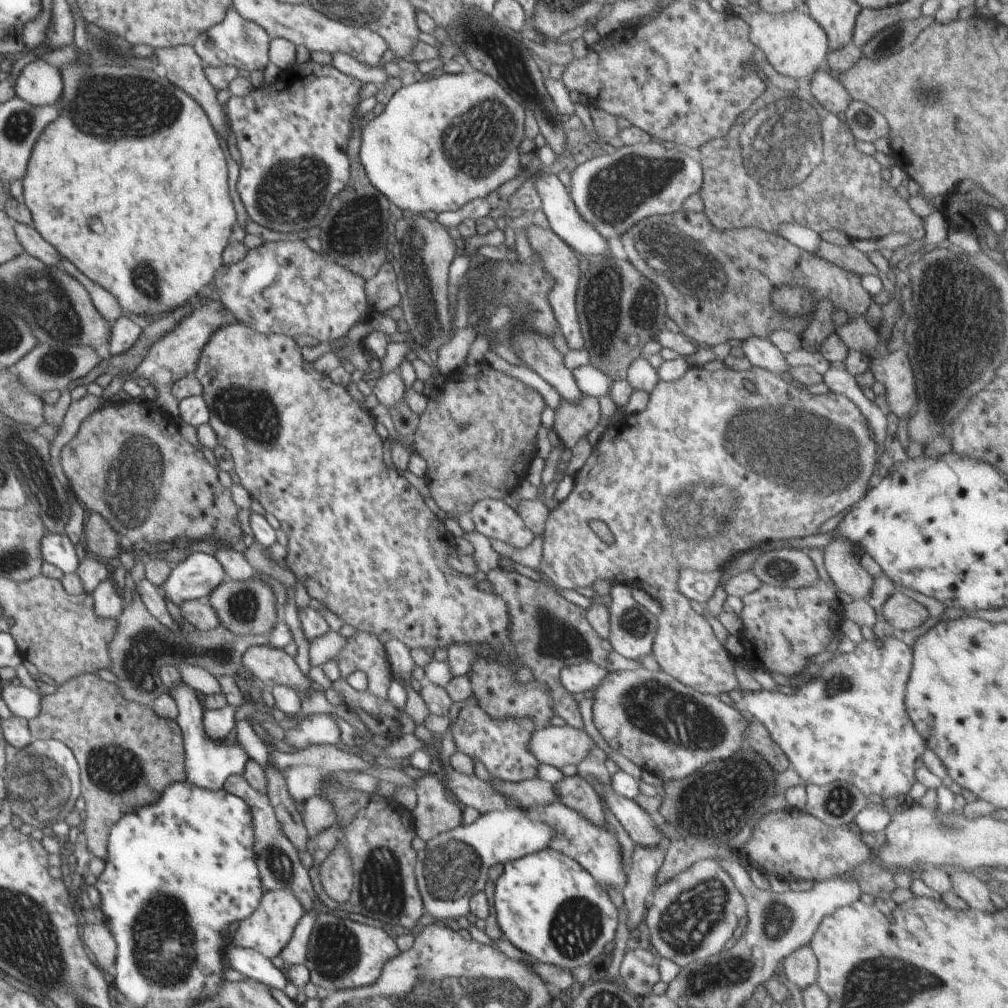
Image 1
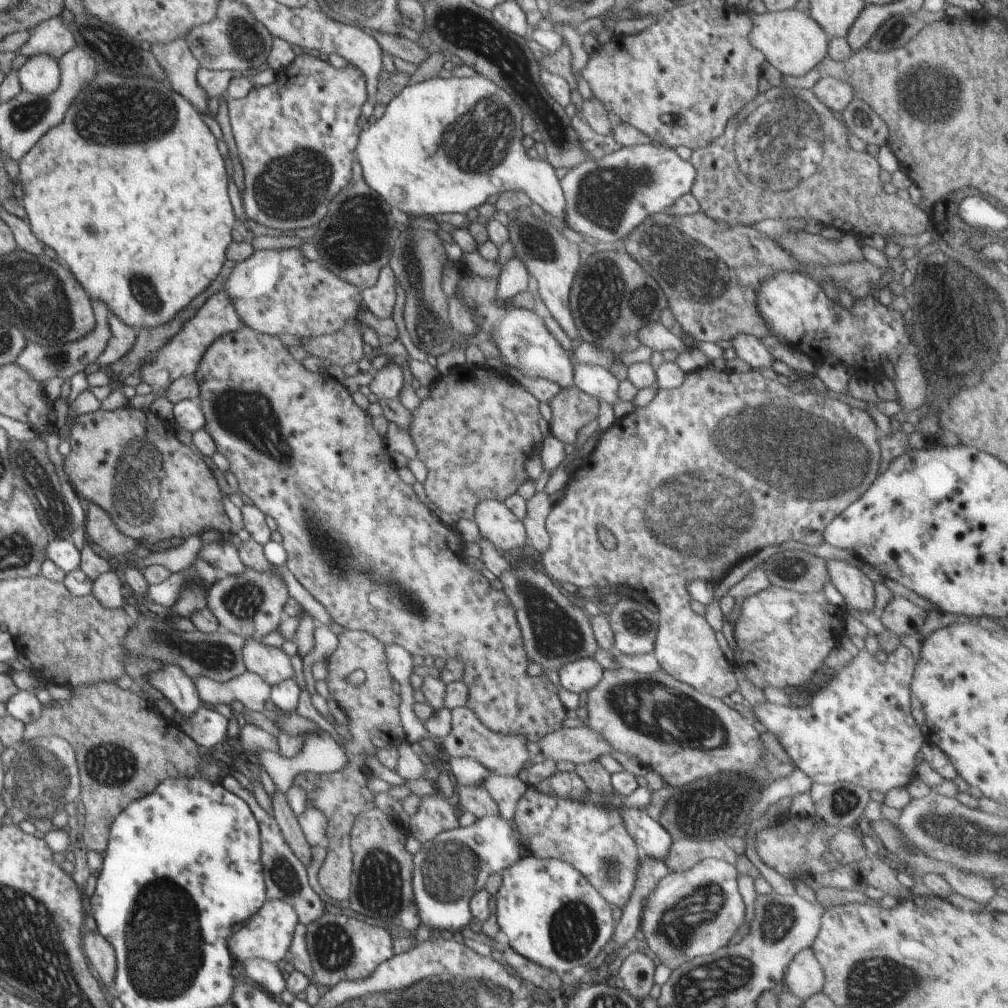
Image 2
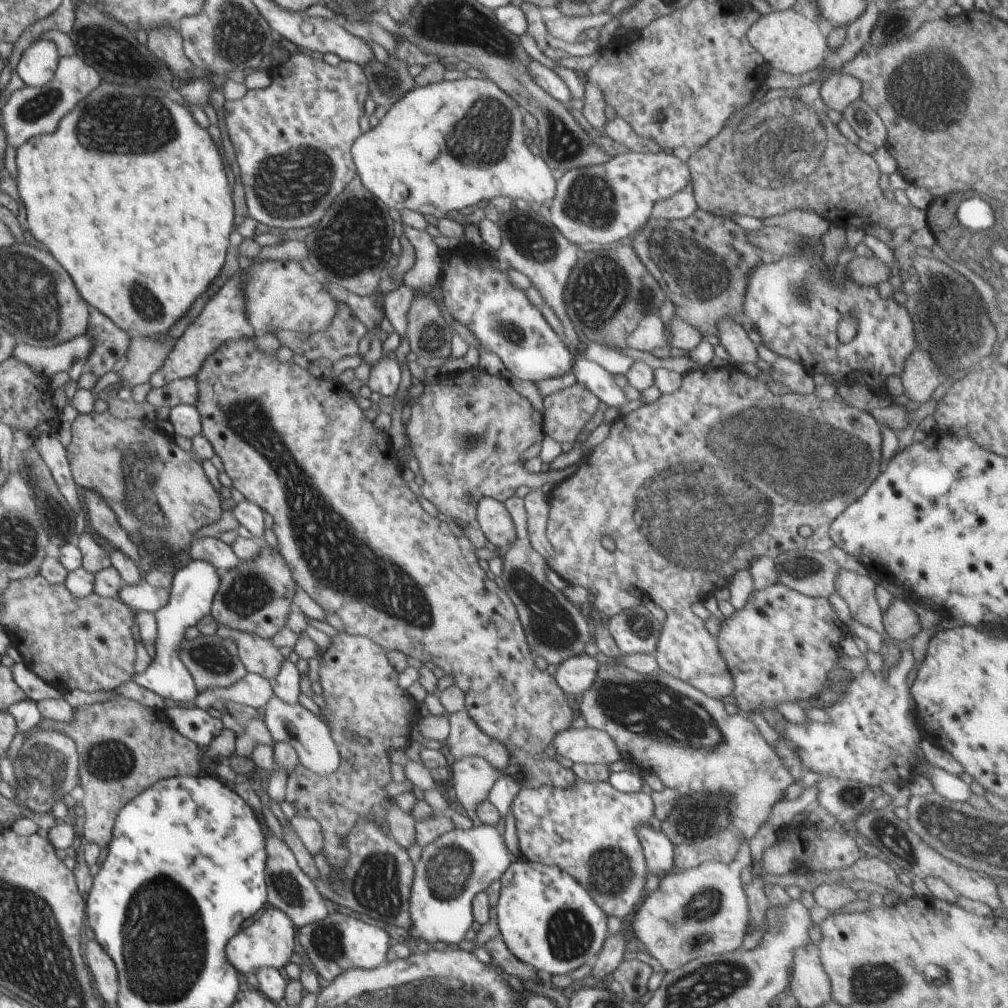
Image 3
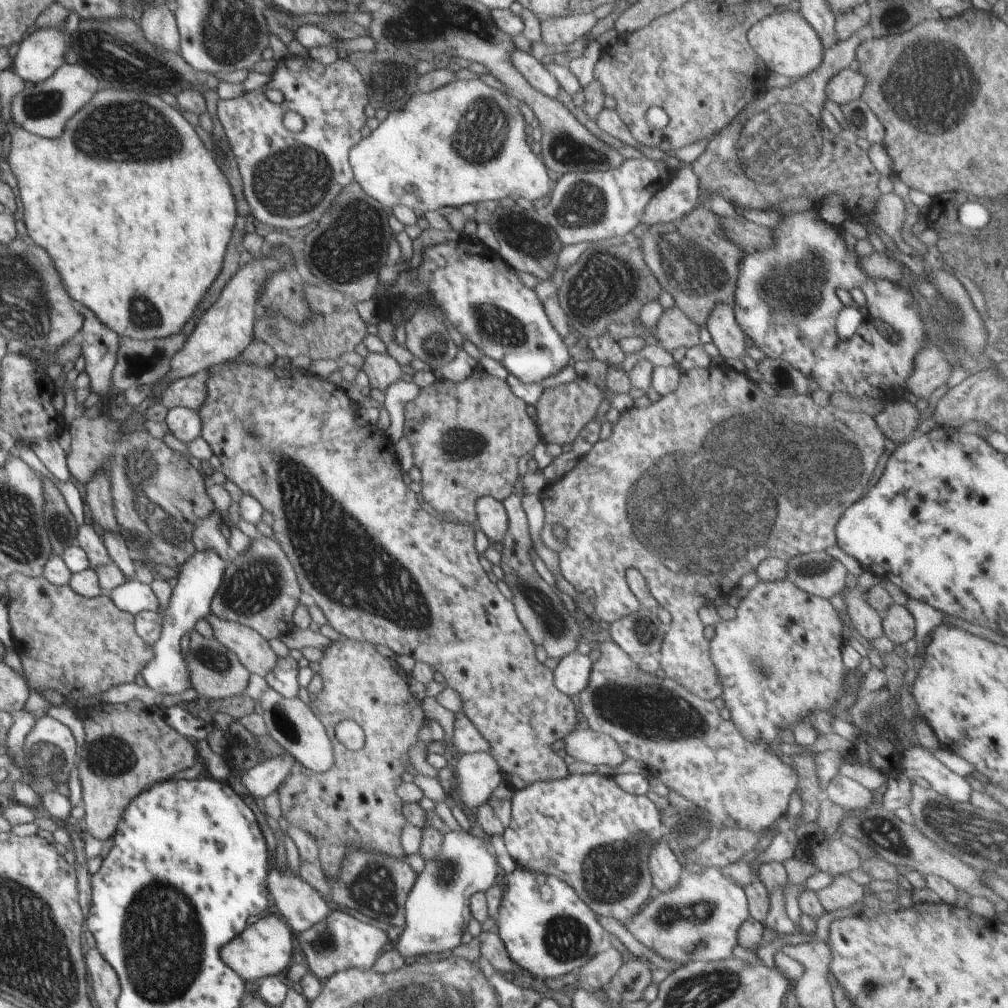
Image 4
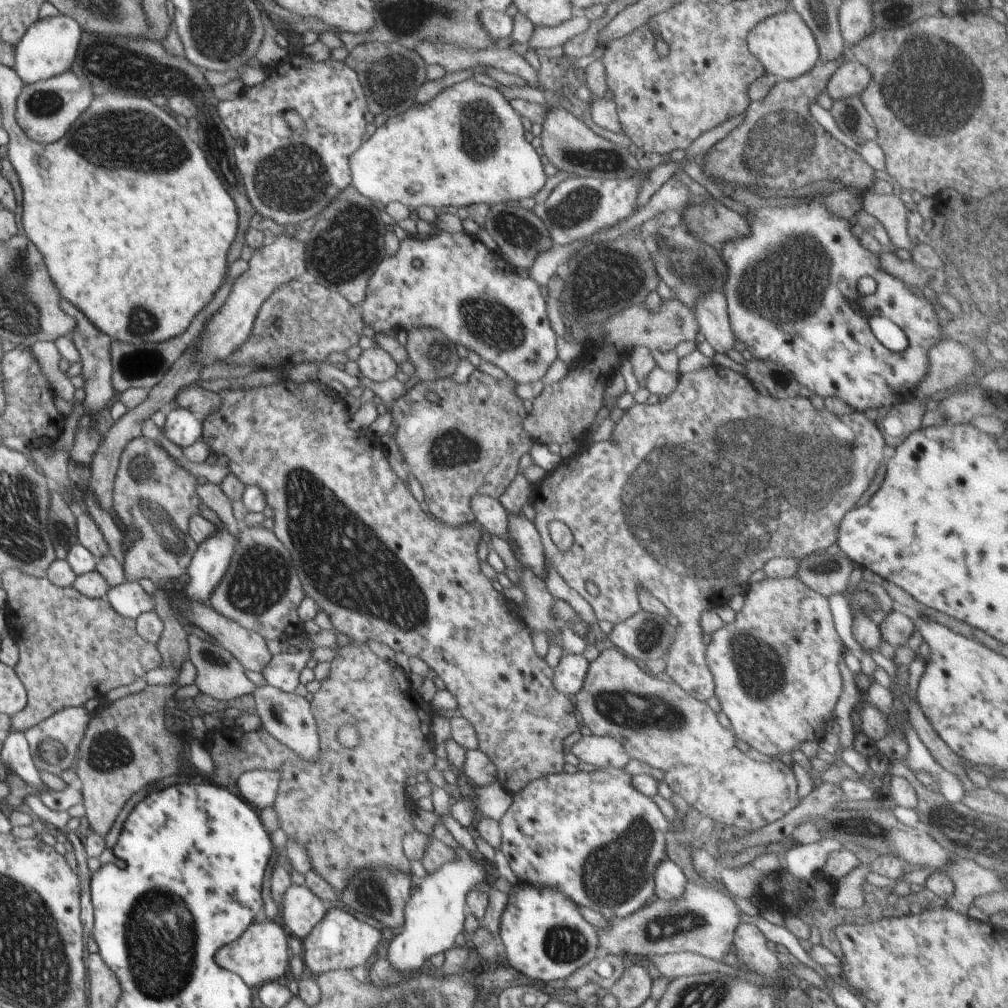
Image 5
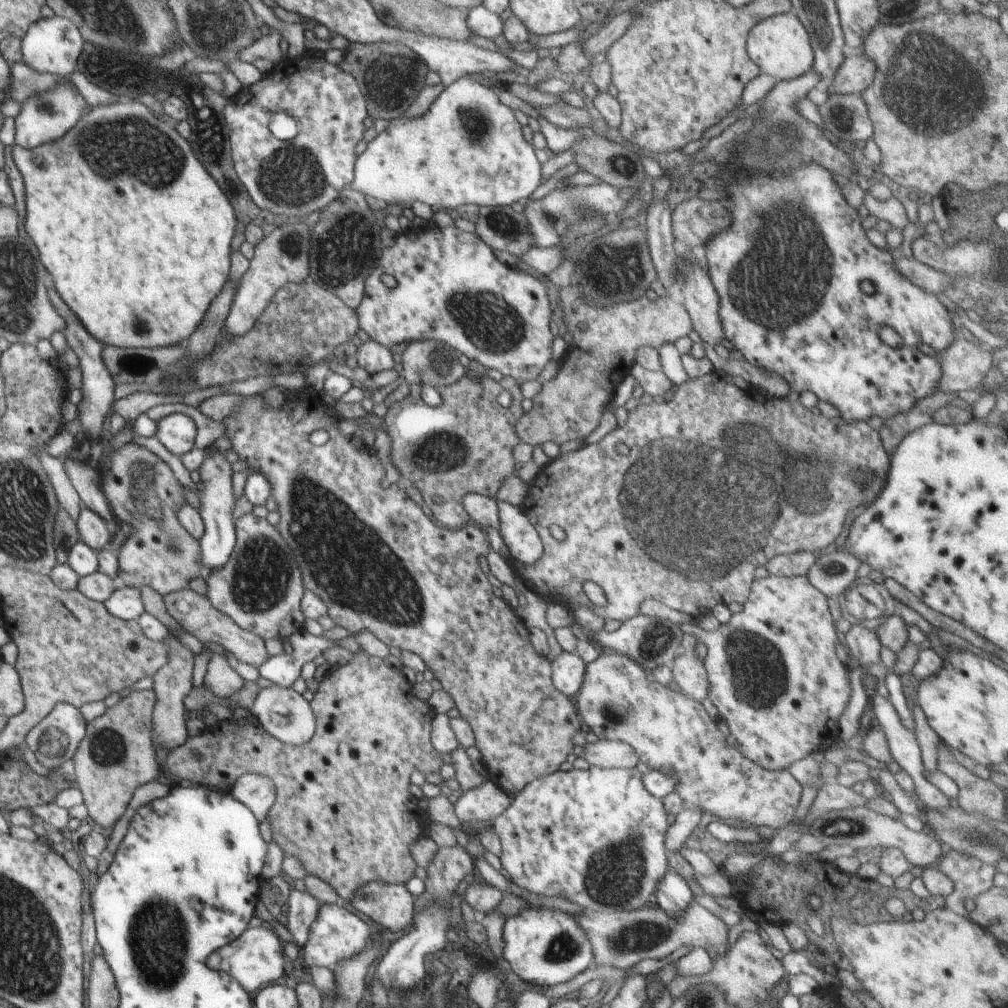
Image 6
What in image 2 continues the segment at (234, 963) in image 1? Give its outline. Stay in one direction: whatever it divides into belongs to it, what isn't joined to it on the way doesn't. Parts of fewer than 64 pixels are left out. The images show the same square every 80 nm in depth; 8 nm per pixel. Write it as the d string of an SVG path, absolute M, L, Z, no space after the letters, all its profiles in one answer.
M248 959L242 964L250 979L260 984L272 997L279 999L286 988L280 966L262 959Z

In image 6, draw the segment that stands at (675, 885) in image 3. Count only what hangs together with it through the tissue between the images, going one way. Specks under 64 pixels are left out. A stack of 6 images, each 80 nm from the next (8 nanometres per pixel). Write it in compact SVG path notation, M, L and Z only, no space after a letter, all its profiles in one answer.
M694 898L685 914L678 919L669 918L665 911L656 906L644 906L633 911L622 911L620 913L596 913L595 911L584 910L574 918L577 925L586 933L592 945L593 964L598 967L614 967L625 970L629 970L644 958L654 958L654 960L668 958L669 954L684 944L690 944L690 950L704 948L713 954L718 953L727 946L727 933L730 929L730 926L723 923L714 914L696 904Z

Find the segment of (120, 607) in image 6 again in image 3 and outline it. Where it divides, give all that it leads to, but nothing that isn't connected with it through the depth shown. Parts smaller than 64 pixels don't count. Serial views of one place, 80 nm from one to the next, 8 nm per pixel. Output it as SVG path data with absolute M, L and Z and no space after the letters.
M142 580L133 585L123 584L118 591L118 600L129 606L134 613L140 611L155 613L168 602L169 594L170 587L154 588L149 582Z

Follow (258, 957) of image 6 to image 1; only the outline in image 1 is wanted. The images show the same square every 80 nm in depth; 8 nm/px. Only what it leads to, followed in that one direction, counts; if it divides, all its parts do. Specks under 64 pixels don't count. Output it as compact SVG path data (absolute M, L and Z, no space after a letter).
M289 888L265 891L258 908L248 918L239 922L238 930L233 936L233 946L257 950L266 958L274 958L274 956L280 955L290 942L294 929L304 913L303 906Z

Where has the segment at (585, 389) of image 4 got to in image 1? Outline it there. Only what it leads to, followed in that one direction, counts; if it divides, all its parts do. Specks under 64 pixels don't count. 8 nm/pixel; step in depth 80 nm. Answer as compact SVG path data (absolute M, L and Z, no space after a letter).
M583 394L577 403L560 399L555 412L553 430L568 448L576 446L582 436L588 436L598 424L601 410L596 397Z

